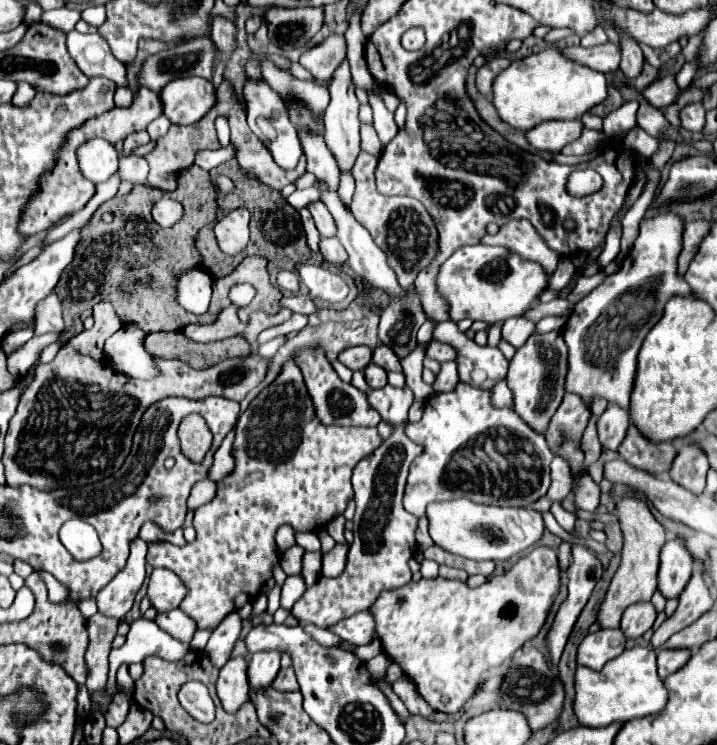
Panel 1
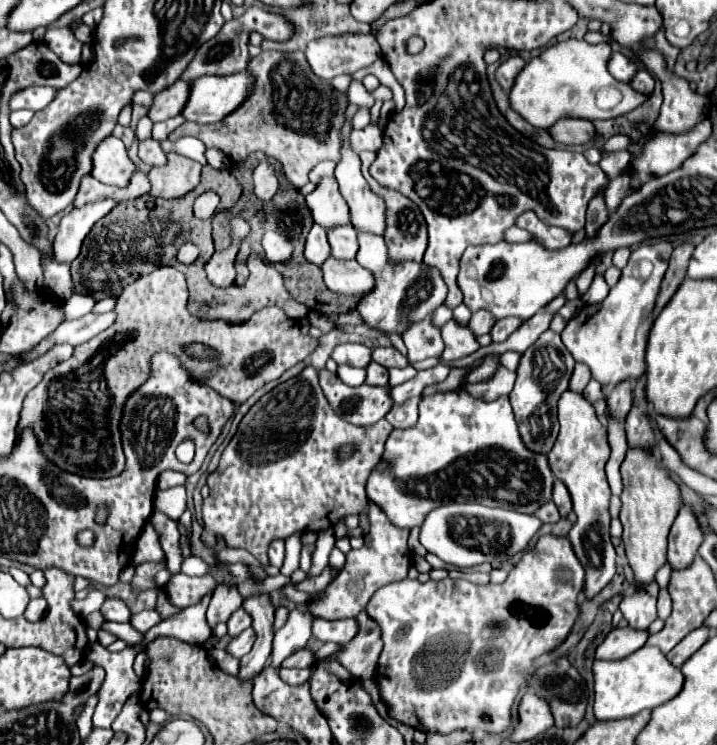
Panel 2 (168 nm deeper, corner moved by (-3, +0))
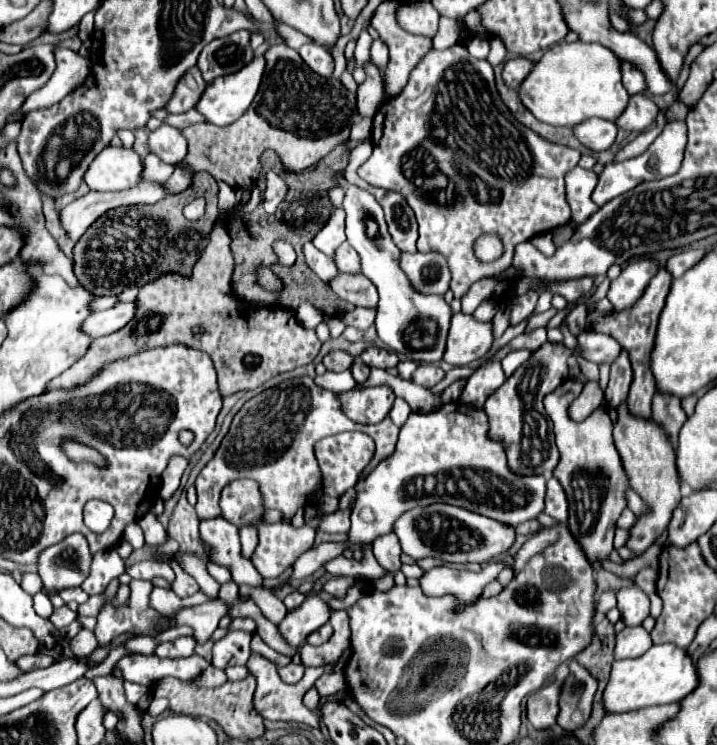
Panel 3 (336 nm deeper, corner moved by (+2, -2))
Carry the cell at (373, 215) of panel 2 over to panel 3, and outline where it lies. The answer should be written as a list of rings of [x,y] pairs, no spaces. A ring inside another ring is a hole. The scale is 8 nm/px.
[[[348,185],[346,199],[344,199],[344,211],[346,211],[348,243],[358,251],[358,255],[362,259],[362,273],[366,273],[366,277],[380,291],[378,315],[376,315],[376,321],[374,321],[380,341],[384,345],[388,345],[390,349],[394,349],[396,353],[406,355],[408,359],[440,361],[442,355],[444,355],[444,349],[446,349],[446,335],[448,335],[448,327],[450,327],[450,315],[452,315],[450,305],[444,301],[442,295],[422,295],[414,287],[410,287],[410,279],[406,279],[406,273],[398,265],[400,251],[398,251],[398,247],[394,245],[394,241],[388,233],[382,207],[378,205],[378,201],[368,191],[362,191],[358,187]],[[390,319],[394,319],[394,323],[390,323]],[[396,319],[400,319],[400,325],[404,325],[404,327],[392,327],[392,325],[396,325]],[[416,319],[428,319],[428,321],[434,323],[434,327],[436,327],[434,345],[414,349],[414,345],[404,341],[404,331],[412,323],[416,323]],[[396,329],[400,329],[400,331],[396,331]]]

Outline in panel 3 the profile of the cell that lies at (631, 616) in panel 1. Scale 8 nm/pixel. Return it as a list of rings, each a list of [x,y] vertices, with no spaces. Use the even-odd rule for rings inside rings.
[[[638,585],[622,587],[616,593],[616,599],[618,599],[618,609],[622,613],[622,621],[626,625],[640,625],[648,617],[650,599]]]

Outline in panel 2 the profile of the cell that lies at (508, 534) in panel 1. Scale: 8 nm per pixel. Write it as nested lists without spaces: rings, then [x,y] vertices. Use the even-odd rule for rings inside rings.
[[[451,503],[433,509],[421,525],[419,541],[429,551],[441,557],[445,563],[457,567],[473,567],[479,563],[505,563],[515,553],[527,549],[533,535],[543,527],[535,515],[523,515],[517,511],[485,507],[479,503]]]

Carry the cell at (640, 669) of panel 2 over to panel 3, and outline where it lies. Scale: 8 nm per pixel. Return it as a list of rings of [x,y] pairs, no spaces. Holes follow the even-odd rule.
[[[670,643],[652,645],[650,651],[646,651],[642,657],[616,661],[612,665],[610,681],[604,691],[604,707],[610,713],[624,713],[640,707],[650,707],[650,705],[676,703],[686,695],[690,695],[696,687],[698,687],[696,663],[688,657],[686,649],[680,649]]]

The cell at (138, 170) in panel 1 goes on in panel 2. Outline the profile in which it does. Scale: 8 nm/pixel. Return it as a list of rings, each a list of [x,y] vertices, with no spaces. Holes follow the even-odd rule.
[[[147,139],[147,141],[139,143],[139,159],[151,167],[161,167],[167,161],[163,149],[159,147],[159,143],[155,139]]]

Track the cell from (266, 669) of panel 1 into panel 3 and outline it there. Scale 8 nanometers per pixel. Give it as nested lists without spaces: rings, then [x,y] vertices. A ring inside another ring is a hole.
[[[308,597],[298,609],[290,611],[280,623],[280,633],[292,647],[304,645],[306,637],[330,619],[332,609],[320,597]]]

